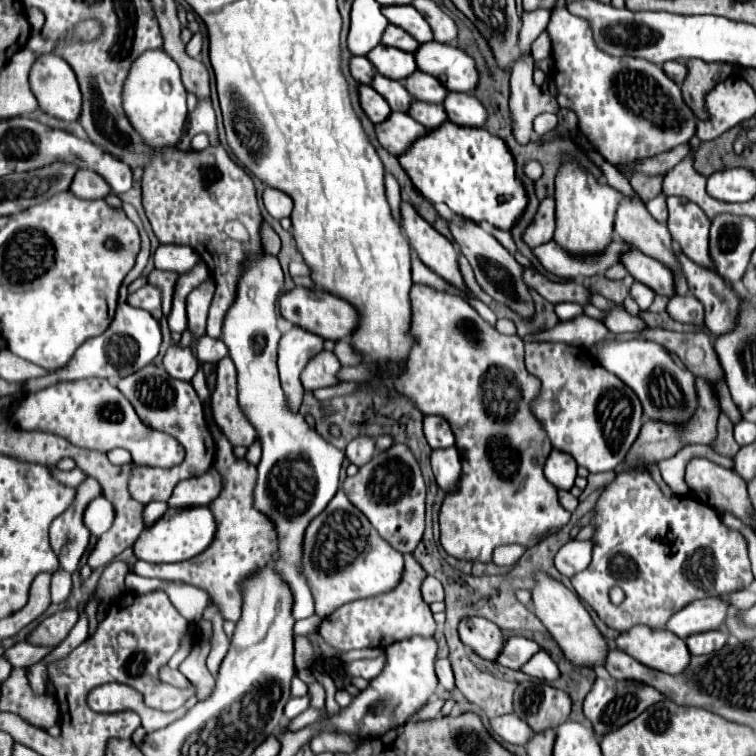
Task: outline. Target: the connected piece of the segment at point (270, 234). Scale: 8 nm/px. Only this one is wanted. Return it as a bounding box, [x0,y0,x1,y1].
[261,224,281,256]

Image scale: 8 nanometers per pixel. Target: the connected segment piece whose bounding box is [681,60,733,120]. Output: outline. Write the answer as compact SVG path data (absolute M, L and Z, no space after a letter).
M691 60L689 62L689 74L687 74L687 82L683 82L681 90L683 90L683 98L687 102L687 106L695 112L695 116L699 120L709 118L707 106L705 106L705 96L721 82L729 76L731 64L707 64L703 60Z

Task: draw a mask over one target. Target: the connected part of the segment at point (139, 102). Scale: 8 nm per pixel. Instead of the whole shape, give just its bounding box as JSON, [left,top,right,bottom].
[123,50,187,146]

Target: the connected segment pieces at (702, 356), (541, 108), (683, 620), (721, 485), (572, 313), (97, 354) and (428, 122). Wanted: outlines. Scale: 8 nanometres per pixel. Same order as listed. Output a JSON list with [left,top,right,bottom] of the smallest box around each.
[[633,328,723,384],[511,54,557,144],[665,598,729,640],[685,458,753,528],[555,302,583,320],[25,304,161,392],[409,100,447,130]]

